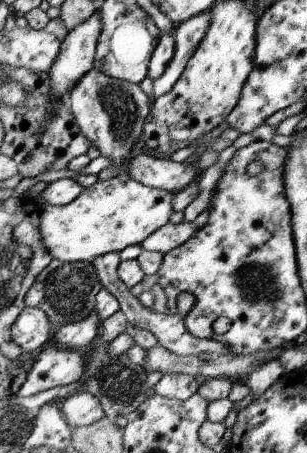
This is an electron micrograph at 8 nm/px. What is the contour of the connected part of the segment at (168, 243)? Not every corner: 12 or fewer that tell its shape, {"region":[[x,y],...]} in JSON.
{"region":[[169,221],[139,244],[165,255],[194,232],[194,222]]}

